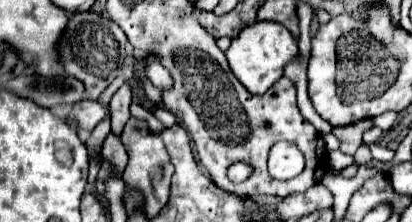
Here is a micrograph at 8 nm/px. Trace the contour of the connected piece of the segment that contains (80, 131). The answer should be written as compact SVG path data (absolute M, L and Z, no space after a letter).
M81 100L73 106L67 120L73 120L77 124L77 135L82 142L86 142L93 128L107 116L109 116L109 108L105 108L101 102Z

